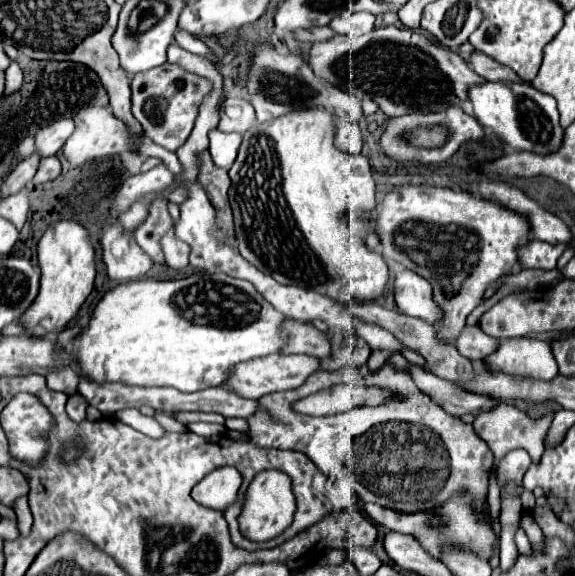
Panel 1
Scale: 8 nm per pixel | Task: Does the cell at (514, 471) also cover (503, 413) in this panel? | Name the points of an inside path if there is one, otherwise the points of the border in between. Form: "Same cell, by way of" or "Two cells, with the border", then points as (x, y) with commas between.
Two cells, with the border (495, 470), (500, 465), (502, 458), (516, 448), (527, 450), (534, 462)

